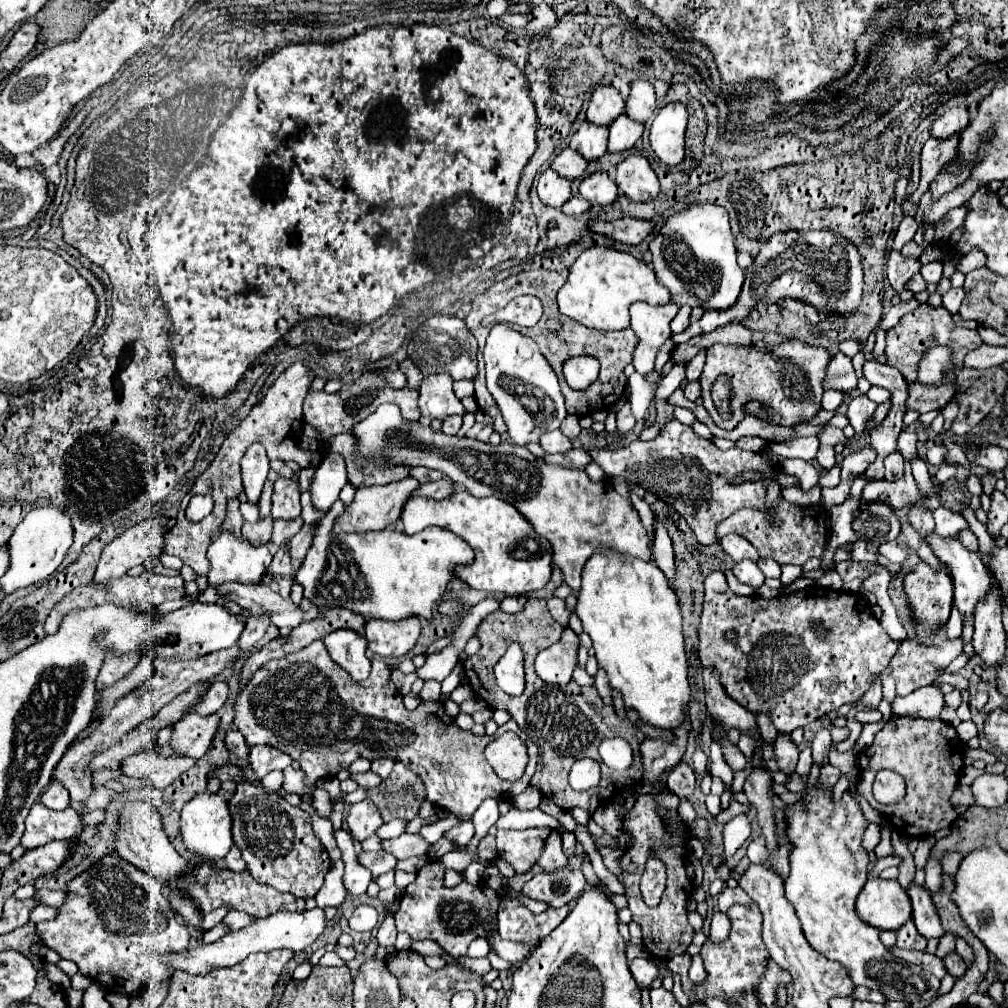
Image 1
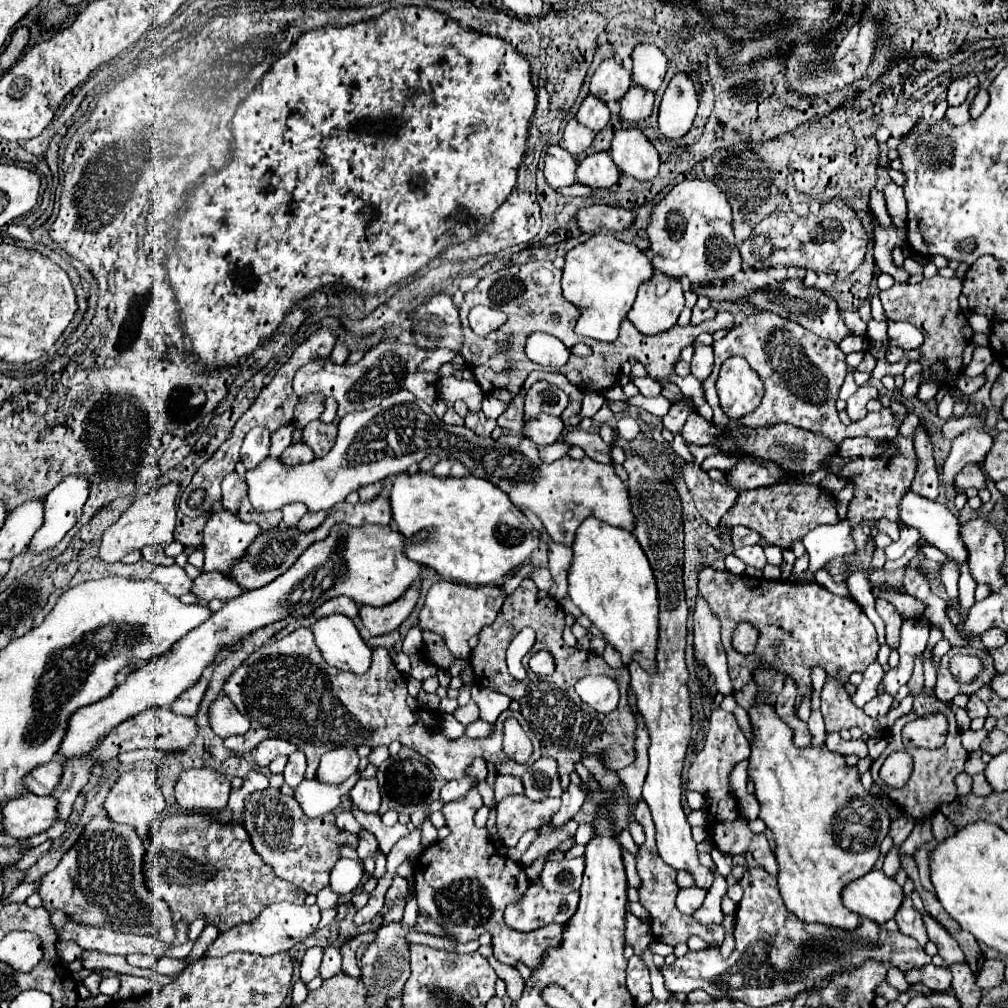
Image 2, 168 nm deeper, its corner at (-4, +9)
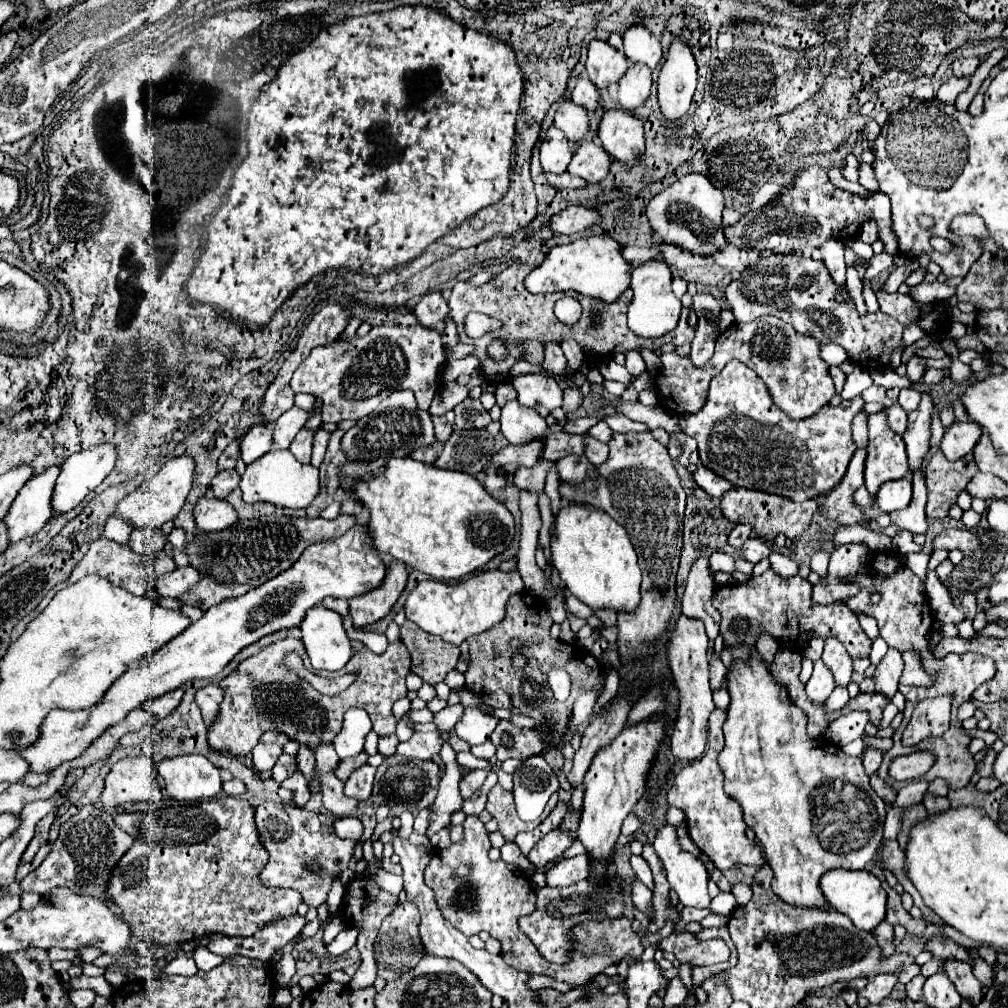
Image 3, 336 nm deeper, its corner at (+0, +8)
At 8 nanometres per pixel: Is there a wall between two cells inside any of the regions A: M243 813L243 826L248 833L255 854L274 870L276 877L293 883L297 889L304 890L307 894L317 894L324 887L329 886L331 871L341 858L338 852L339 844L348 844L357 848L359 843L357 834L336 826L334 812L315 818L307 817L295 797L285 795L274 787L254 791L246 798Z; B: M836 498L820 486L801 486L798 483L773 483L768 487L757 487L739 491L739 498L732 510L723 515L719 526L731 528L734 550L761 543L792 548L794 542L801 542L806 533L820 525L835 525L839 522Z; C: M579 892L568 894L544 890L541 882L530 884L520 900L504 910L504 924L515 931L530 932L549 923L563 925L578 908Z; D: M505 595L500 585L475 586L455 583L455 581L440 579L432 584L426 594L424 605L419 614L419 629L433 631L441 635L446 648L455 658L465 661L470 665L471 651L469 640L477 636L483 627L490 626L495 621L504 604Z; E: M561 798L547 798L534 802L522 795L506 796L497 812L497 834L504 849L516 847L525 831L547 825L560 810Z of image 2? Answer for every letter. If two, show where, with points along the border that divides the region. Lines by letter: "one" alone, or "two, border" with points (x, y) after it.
A: one
B: two, border (731, 528), (734, 525), (742, 524), (752, 528), (762, 539)
C: one
D: one
E: one

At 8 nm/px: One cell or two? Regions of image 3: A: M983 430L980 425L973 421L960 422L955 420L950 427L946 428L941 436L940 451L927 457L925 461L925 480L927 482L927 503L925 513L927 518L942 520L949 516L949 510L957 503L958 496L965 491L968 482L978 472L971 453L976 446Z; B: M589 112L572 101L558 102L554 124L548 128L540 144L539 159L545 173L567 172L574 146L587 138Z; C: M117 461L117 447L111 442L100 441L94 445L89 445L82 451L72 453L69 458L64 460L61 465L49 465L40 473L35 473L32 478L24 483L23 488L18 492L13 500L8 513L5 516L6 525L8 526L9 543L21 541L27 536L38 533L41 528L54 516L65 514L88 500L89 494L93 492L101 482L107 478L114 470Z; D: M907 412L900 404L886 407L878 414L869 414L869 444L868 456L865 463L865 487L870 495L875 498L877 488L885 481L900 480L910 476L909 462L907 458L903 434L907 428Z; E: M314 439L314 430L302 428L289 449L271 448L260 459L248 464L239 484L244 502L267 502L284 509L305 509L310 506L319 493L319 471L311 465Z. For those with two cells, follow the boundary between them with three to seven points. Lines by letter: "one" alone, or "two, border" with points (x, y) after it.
A: two, border (940, 451), (950, 460), (958, 459), (970, 453)
B: two, border (554, 122), (564, 134), (573, 146)
C: two, border (61, 465), (51, 498), (54, 514)
D: two, border (884, 410), (889, 427), (902, 435)
E: two, border (289, 448), (289, 451), (300, 462), (310, 465)

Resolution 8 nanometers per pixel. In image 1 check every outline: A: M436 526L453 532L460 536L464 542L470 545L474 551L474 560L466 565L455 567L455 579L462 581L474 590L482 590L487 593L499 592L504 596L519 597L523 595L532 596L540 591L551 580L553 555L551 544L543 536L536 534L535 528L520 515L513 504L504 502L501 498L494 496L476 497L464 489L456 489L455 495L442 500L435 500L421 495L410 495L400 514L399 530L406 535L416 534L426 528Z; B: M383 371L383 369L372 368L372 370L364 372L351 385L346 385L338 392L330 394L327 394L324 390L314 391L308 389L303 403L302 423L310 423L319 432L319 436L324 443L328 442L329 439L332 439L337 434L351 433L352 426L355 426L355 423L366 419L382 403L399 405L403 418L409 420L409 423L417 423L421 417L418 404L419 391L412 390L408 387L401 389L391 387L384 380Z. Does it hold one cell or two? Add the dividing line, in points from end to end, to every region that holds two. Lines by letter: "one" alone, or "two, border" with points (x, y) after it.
A: one
B: one

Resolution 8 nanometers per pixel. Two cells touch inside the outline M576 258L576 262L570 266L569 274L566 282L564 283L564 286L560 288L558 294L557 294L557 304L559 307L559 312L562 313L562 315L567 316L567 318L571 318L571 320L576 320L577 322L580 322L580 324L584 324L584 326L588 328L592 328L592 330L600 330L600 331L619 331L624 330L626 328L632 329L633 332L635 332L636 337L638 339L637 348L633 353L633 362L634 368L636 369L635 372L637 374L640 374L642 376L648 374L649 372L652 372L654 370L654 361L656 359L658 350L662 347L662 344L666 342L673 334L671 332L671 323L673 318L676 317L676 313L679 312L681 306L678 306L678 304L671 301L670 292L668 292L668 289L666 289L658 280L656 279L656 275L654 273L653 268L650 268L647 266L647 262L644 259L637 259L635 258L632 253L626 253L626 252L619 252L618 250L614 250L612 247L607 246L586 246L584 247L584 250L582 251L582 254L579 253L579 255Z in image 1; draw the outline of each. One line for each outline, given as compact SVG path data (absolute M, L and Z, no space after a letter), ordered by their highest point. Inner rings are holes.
M586 246L570 266L564 286L557 294L562 315L576 320L592 330L619 331L630 327L629 307L642 301L663 305L671 302L670 292L658 280L653 268L632 253L619 252L607 246Z
M638 301L629 307L630 329L638 339L633 353L635 372L642 376L654 370L658 350L673 334L671 323L681 306L674 302L663 305L647 304Z

